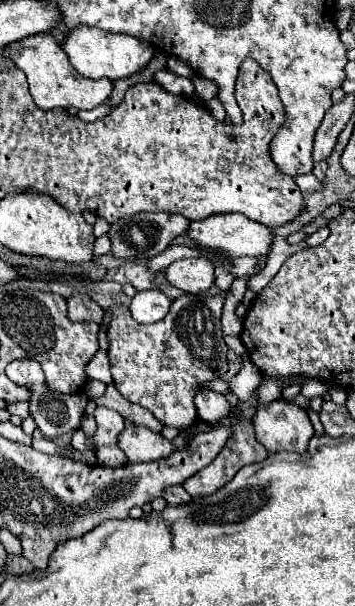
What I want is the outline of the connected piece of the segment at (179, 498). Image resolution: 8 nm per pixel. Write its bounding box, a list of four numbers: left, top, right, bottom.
[163,486,191,504]

